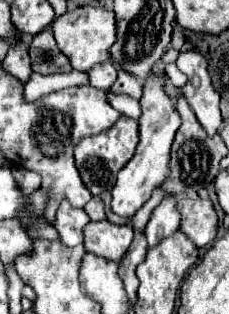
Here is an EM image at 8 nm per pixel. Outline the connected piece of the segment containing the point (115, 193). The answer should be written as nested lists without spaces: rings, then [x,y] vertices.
[[[153,72],[147,80],[141,96],[141,118],[139,118],[139,144],[135,156],[121,168],[117,182],[111,190],[111,210],[123,218],[133,218],[135,212],[151,198],[153,188],[161,186],[169,174],[169,152],[175,138],[175,132],[181,124],[177,112],[173,110],[171,98],[163,90],[163,74]]]

